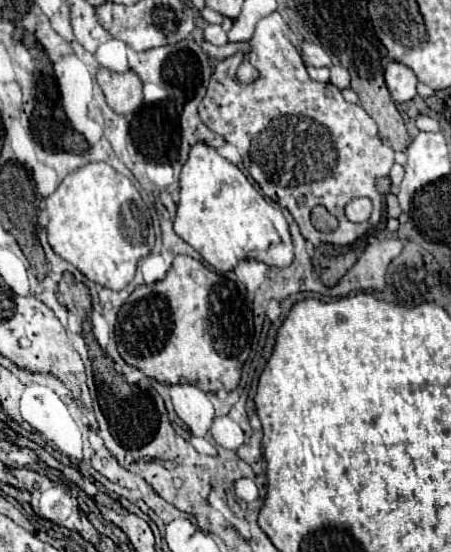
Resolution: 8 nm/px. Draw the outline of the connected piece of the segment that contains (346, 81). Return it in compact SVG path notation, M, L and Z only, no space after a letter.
M332 67L330 69L330 81L338 87L338 89L346 89L350 87L350 73L344 67Z

